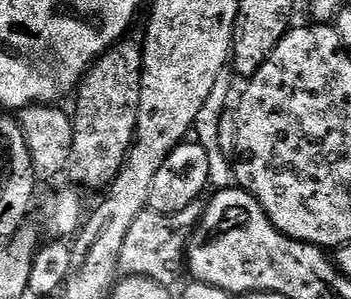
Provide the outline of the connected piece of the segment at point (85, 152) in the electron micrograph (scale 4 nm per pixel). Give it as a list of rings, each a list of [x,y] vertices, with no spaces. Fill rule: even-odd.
[[[123,40],[112,49],[101,54],[93,66],[86,71],[85,78],[78,83],[76,99],[78,107],[72,110],[74,120],[74,143],[68,167],[70,178],[87,186],[90,190],[105,191],[120,172],[130,155],[130,146],[134,143],[134,135],[138,133],[138,109],[140,108],[140,88],[142,87],[142,47],[136,41]]]

